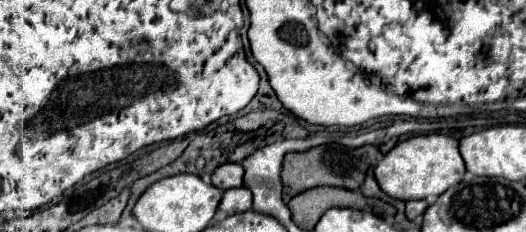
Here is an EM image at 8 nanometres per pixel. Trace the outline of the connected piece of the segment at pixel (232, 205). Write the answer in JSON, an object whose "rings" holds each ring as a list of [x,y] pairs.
{"rings":[[[247,187],[227,189],[219,203],[219,209],[223,209],[227,215],[235,215],[235,213],[243,213],[251,209],[251,203],[253,203],[253,195]]]}

